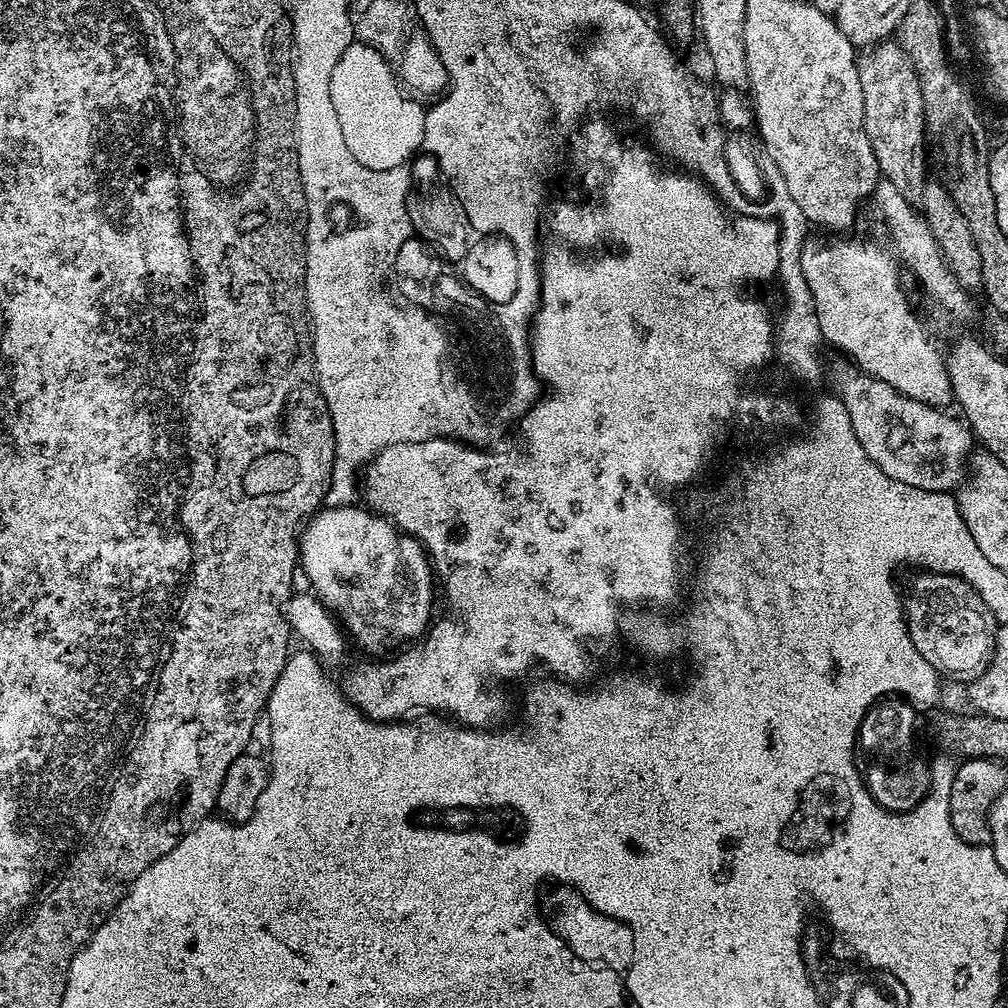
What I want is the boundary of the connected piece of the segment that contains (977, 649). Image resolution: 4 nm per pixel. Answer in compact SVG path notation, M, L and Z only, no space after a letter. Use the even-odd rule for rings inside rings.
M931 570L921 571L920 576L916 576L908 584L908 589L903 589L902 592L902 603L904 605L904 620L908 624L908 633L910 638L914 642L915 648L918 650L918 654L922 654L922 658L926 658L926 662L930 662L930 666L934 666L937 673L945 674L949 672L952 676L965 676L965 681L971 682L984 673L988 668L989 662L992 660L992 651L996 648L996 616L992 613L992 607L986 602L982 602L982 598L974 590L972 584L967 584L960 576L953 576L950 572L934 572Z

